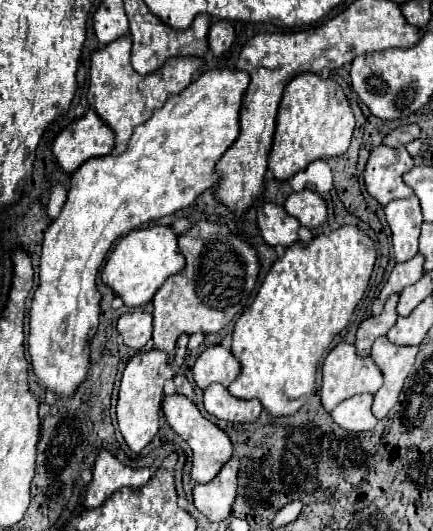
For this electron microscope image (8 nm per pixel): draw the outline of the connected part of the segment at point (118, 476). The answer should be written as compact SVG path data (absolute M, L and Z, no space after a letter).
M103 450L103 452L99 452L99 456L93 464L93 480L85 494L85 506L95 508L95 506L103 504L117 488L123 488L123 486L139 488L139 486L147 484L149 478L151 478L149 468L123 466L113 454Z

